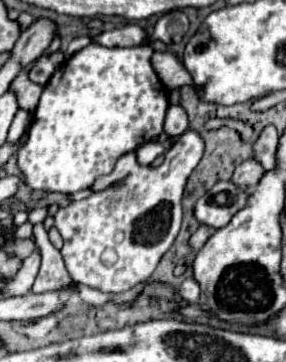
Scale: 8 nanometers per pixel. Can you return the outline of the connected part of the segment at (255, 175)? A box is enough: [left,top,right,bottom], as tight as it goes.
[232,159,264,189]

